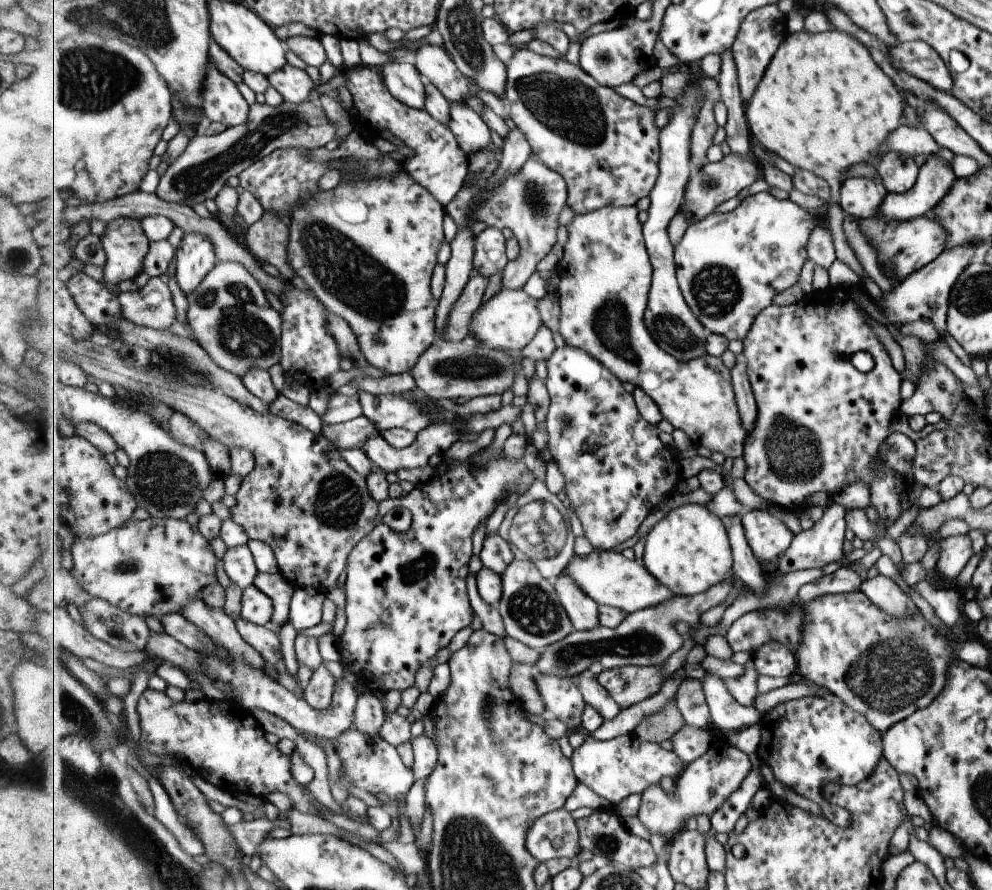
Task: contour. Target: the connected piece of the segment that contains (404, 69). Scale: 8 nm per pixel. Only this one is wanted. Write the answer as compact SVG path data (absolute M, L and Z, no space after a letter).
M391 59L391 62L387 62L379 68L381 68L385 84L393 98L397 98L399 102L403 102L411 108L425 109L425 98L427 98L425 85L422 74L414 64Z

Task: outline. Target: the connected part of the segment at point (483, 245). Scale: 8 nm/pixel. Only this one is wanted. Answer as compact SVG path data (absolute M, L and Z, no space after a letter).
M487 227L479 236L475 244L475 273L485 276L495 276L508 265L507 241L503 232L497 227Z

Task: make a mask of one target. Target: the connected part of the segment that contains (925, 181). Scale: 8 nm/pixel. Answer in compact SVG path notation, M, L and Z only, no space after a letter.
M937 154L927 155L919 167L915 184L903 194L886 193L876 216L899 222L923 216L947 194L955 179L949 162Z

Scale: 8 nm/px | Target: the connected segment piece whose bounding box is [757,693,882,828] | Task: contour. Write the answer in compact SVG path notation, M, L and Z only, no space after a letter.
M831 693L824 697L806 696L779 703L776 707L764 712L761 717L763 743L758 747L763 762L766 762L773 772L774 778L789 786L789 790L797 792L821 808L823 816L841 828L847 828L850 822L849 812L827 804L821 796L821 786L828 783L853 786L869 778L882 756L881 734L875 732L874 726L867 722L861 714L857 714L851 707L845 706L837 696Z

